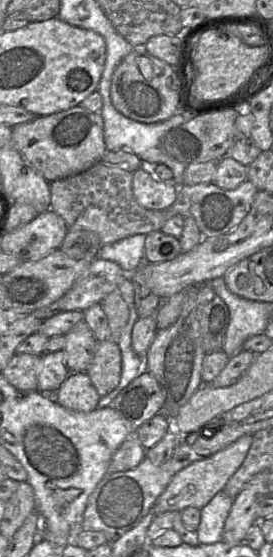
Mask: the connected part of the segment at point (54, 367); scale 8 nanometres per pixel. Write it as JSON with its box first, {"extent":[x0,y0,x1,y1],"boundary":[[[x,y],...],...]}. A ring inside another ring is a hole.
{"extent":[37,350,70,394],"boundary":[[[62,350],[46,352],[39,356],[37,390],[41,393],[54,394],[69,374],[70,370]]]}

